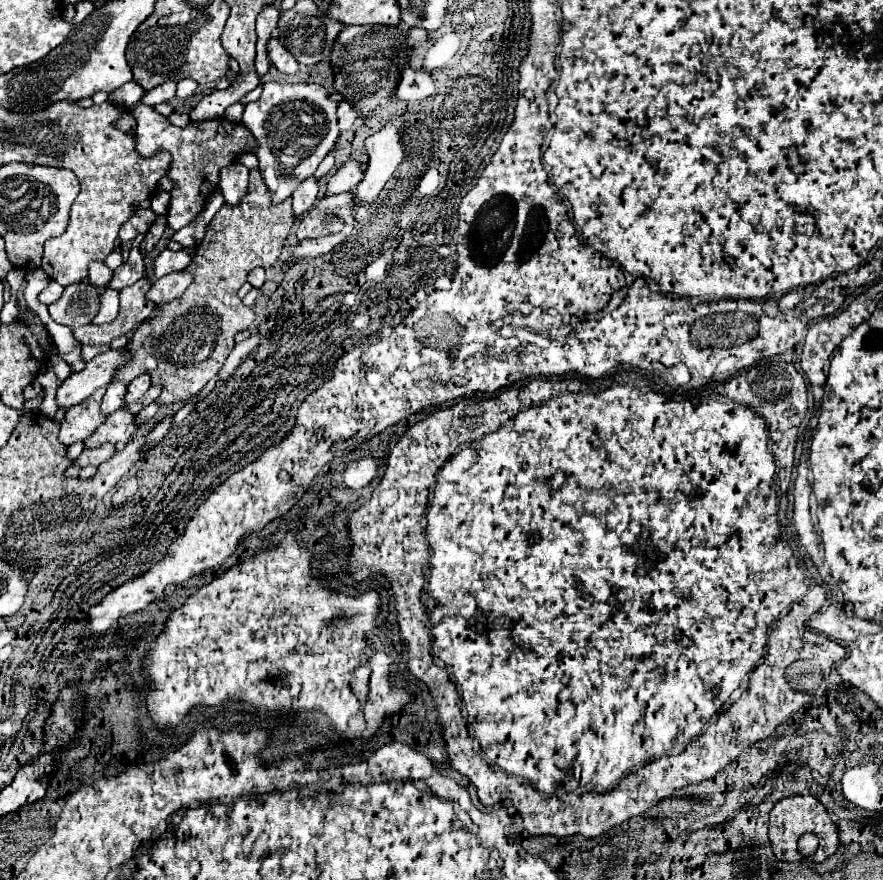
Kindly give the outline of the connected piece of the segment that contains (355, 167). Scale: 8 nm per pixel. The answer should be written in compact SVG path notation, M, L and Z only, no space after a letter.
M355 160L349 164L343 164L327 182L327 192L325 196L335 196L341 192L353 192L353 188L361 182L363 176L363 166L359 166Z

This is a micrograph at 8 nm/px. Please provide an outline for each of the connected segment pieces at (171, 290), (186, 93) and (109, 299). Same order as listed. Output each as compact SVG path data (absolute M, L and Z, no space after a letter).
M171 272L159 280L155 280L149 288L149 292L145 294L145 298L157 306L163 306L175 298L179 298L187 286L191 284L191 276L185 272Z
M181 80L177 83L177 96L179 98L189 98L191 97L197 89L197 82L194 80Z
M107 286L105 292L101 294L101 310L99 310L99 314L95 316L95 322L97 322L97 324L107 324L107 322L115 320L117 312L119 312L117 292Z

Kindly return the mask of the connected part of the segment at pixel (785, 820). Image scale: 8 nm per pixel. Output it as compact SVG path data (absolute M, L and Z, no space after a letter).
M805 794L805 796L787 796L783 800L779 800L771 814L769 814L769 842L773 846L773 852L779 860L789 860L789 862L799 862L801 856L797 852L797 840L803 832L813 832L819 840L827 836L827 856L831 856L835 850L837 850L837 844L839 844L839 838L837 838L837 826L835 822L829 818L825 806L811 794Z

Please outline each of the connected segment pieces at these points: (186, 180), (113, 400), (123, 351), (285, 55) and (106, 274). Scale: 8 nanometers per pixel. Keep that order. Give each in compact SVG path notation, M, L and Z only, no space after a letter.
M135 104L131 106L131 114L137 120L135 132L135 150L141 156L155 156L159 150L171 154L171 166L167 170L167 178L175 184L167 208L167 226L171 230L181 230L189 222L193 222L203 210L207 198L217 190L221 180L221 170L237 162L237 158L245 152L255 152L257 138L243 126L241 122L231 122L225 116L201 122L189 122L185 128L173 126L165 116L157 114L149 106Z
M113 380L109 386L107 386L107 392L103 396L103 402L101 402L101 412L105 414L111 414L115 410L119 410L123 406L123 398L125 398L125 384L119 382L119 380Z
M123 346L119 350L97 354L91 362L85 364L85 370L73 372L59 384L55 392L57 406L69 410L71 406L81 404L85 398L89 398L97 388L105 388L115 378L119 368L129 362L129 352L129 346Z
M271 38L267 44L267 50L271 50L271 64L281 72L281 74L295 74L297 72L297 60L281 46L277 38Z
M91 262L89 264L89 272L87 272L89 276L89 282L93 284L93 286L107 286L109 282L111 282L111 278L113 278L113 270L109 270L103 262Z

